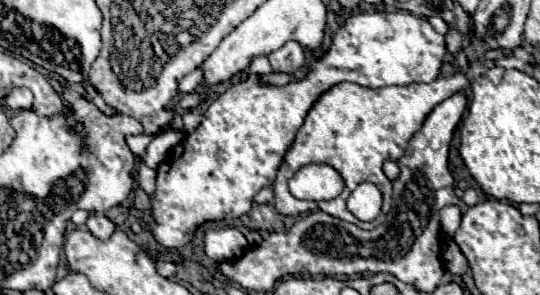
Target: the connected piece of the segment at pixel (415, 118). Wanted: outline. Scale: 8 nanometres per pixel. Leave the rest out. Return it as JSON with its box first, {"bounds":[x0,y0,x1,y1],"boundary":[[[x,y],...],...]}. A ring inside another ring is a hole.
{"bounds":[274,73,470,229],"boundary":[[[456,73],[448,79],[438,77],[432,83],[410,83],[410,85],[400,85],[400,87],[390,85],[390,87],[372,89],[372,87],[362,87],[358,83],[338,83],[334,87],[330,87],[316,99],[316,103],[308,111],[302,127],[298,129],[292,147],[284,155],[284,161],[278,169],[278,177],[274,181],[276,209],[284,216],[297,216],[320,207],[324,213],[330,213],[344,221],[350,221],[350,223],[358,225],[360,229],[378,227],[384,221],[386,213],[390,211],[390,203],[392,203],[392,199],[390,199],[392,181],[382,173],[382,163],[388,157],[392,161],[396,161],[404,153],[410,137],[422,127],[424,119],[438,103],[442,103],[444,99],[448,99],[450,95],[454,95],[458,91],[468,91],[468,87],[470,87],[470,81],[464,73]],[[310,161],[324,161],[324,163],[330,163],[332,167],[336,167],[346,181],[346,189],[340,193],[340,197],[336,197],[332,201],[322,201],[318,206],[315,201],[305,201],[306,208],[304,210],[303,200],[290,195],[288,179],[292,177],[294,171],[298,171],[298,167],[302,167]],[[362,181],[372,181],[384,195],[382,215],[378,215],[370,223],[358,221],[346,209],[348,195]]]}

